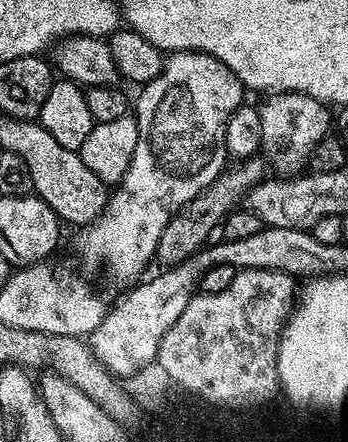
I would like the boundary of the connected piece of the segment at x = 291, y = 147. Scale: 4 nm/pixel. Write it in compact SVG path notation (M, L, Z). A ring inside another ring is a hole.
M270 94L263 104L257 105L260 114L260 134L262 135L261 151L266 152L265 159L275 168L275 173L286 178L293 178L303 171L302 168L310 160L314 147L332 128L332 112L327 105L314 100L311 96L297 94ZM331 112L331 116L330 116Z

